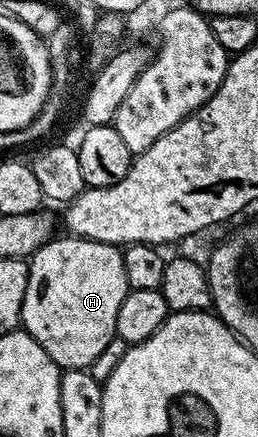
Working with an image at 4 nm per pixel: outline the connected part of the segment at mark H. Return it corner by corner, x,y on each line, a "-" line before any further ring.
59,235
29,258
21,325
56,365
64,370
87,369
116,337
117,311
128,292
120,246

